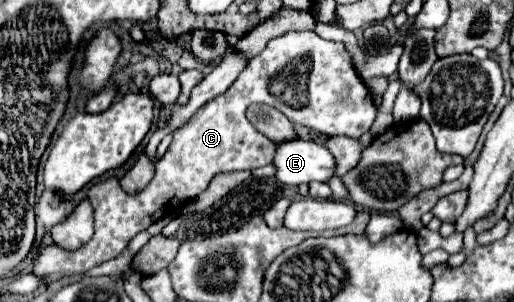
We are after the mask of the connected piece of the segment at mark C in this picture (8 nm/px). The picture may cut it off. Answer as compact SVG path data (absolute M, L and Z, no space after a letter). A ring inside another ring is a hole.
M311 32L283 34L283 36L273 38L261 54L257 54L253 60L249 60L249 64L245 66L241 76L237 76L237 80L229 86L229 90L225 94L207 102L205 108L201 108L197 114L193 114L191 120L173 134L173 142L171 142L169 150L157 162L155 178L143 190L129 194L121 188L117 178L107 178L107 180L93 184L89 188L87 196L95 208L95 234L93 234L93 238L89 242L85 242L81 248L77 248L75 252L67 252L65 248L57 246L57 244L43 244L39 250L39 256L35 258L35 264L33 264L33 274L37 278L41 278L39 286L49 286L51 282L57 282L65 276L85 274L91 268L95 268L111 258L117 258L129 246L133 236L147 230L159 218L167 216L167 212L179 212L181 206L185 206L189 200L199 196L209 186L209 182L215 174L235 172L235 170L253 170L253 168L271 164L275 144L271 140L267 140L263 134L257 134L257 130L245 118L245 110L253 102L269 104L269 106L281 110L283 114L287 114L289 120L295 120L297 124L303 124L303 126L313 128L313 130L327 134L327 136L345 134L349 138L359 138L361 134L365 134L371 128L375 114L377 114L377 110L373 106L371 92L363 84L363 80L357 76L357 70L353 70L351 54L347 52L347 48L341 42L323 40L321 36L311 34Z

